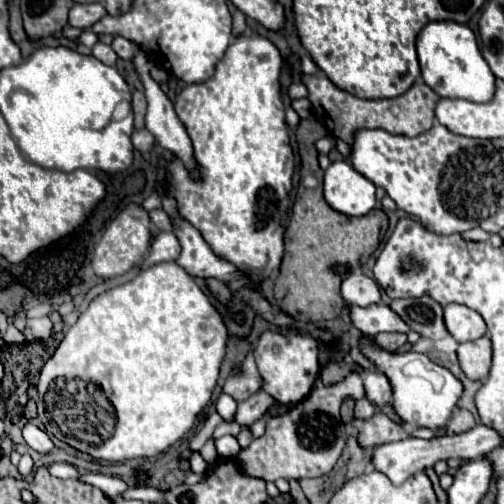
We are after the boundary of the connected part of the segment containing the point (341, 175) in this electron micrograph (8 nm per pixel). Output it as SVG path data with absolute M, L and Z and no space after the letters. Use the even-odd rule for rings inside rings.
M335 161L323 179L325 201L343 215L367 215L375 207L375 185L347 161Z

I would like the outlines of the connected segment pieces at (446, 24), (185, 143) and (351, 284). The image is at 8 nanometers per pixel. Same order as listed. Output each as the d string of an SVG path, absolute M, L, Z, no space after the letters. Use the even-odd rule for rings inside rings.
M431 21L417 35L417 55L423 81L439 97L457 97L473 103L489 103L495 97L495 75L479 51L475 33L455 21Z
M137 53L137 57L135 57L133 63L135 63L135 69L137 69L143 85L145 85L145 95L147 95L147 103L149 103L149 107L147 107L147 129L155 135L155 139L159 141L161 147L169 149L169 151L185 165L185 169L189 171L189 177L191 177L191 179L201 179L199 165L197 165L197 161L195 161L193 145L191 145L191 139L189 139L189 135L187 135L187 131L185 131L185 125L183 125L183 123L179 121L179 117L175 115L175 109L173 109L171 101L167 99L167 95L161 91L161 87L159 87L159 85L151 79L151 75L149 75L149 69L153 67L151 59L149 59L145 53Z
M353 273L349 275L343 285L341 285L341 295L347 303L351 305L371 305L371 303L379 303L381 301L381 289L379 285L363 275L363 273Z

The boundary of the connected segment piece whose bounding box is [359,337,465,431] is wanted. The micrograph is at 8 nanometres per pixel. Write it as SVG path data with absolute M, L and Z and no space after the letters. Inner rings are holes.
M371 337L359 339L359 351L375 365L377 373L385 375L391 391L393 391L393 411L403 423L411 423L415 427L427 427L433 431L445 429L447 421L451 419L457 403L465 391L463 383L445 367L433 363L427 355L405 351L393 353L377 345Z

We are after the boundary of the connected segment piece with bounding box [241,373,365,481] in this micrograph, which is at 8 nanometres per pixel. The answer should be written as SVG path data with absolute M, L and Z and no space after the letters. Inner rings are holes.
M351 373L349 377L345 377L341 383L335 385L323 385L319 379L315 381L315 387L311 389L311 393L297 403L297 407L289 409L283 415L271 417L265 429L265 435L259 439L253 439L253 443L241 451L241 467L249 477L255 479L263 479L263 481L275 481L279 477L283 479L303 479L303 477L321 477L325 473L329 473L333 469L333 465L337 463L337 459L341 457L343 449L345 449L345 429L343 429L343 421L339 415L341 403L345 397L353 397L353 399L361 399L365 397L363 391L363 383L359 379L357 373Z

